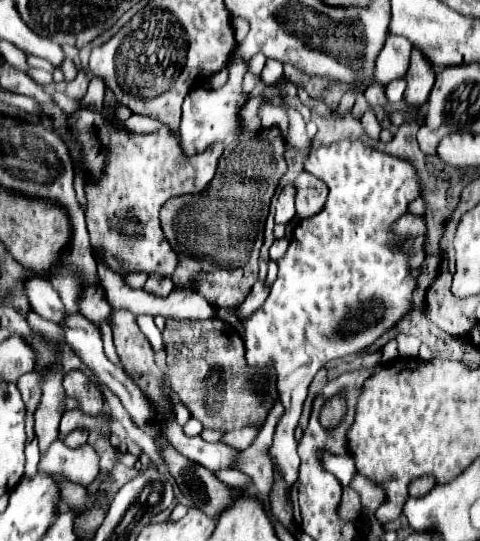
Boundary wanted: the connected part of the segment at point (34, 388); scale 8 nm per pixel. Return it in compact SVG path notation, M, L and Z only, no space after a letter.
M36 371L26 373L22 375L22 379L16 381L16 385L26 403L26 435L28 435L26 441L30 443L30 439L34 439L34 411L40 401L40 373Z

